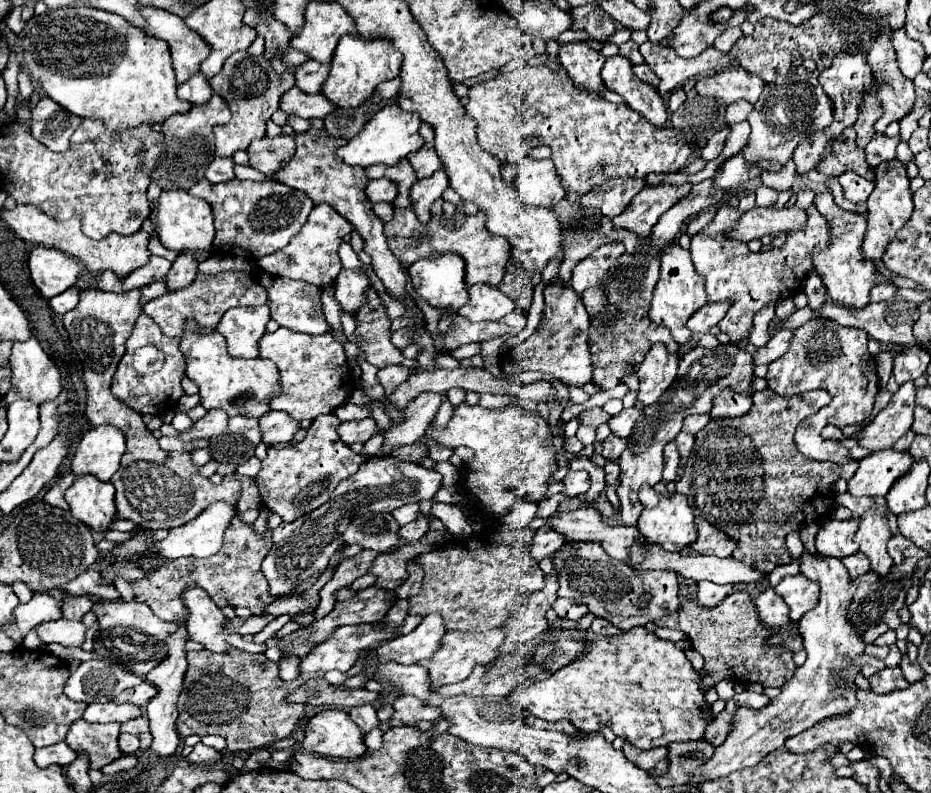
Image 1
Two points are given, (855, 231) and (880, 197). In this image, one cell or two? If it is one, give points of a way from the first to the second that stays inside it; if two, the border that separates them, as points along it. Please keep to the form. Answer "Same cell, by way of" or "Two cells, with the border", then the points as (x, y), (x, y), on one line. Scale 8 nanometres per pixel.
Two cells, with the border (867, 211), (866, 221), (868, 224), (861, 253), (866, 261), (874, 263)

